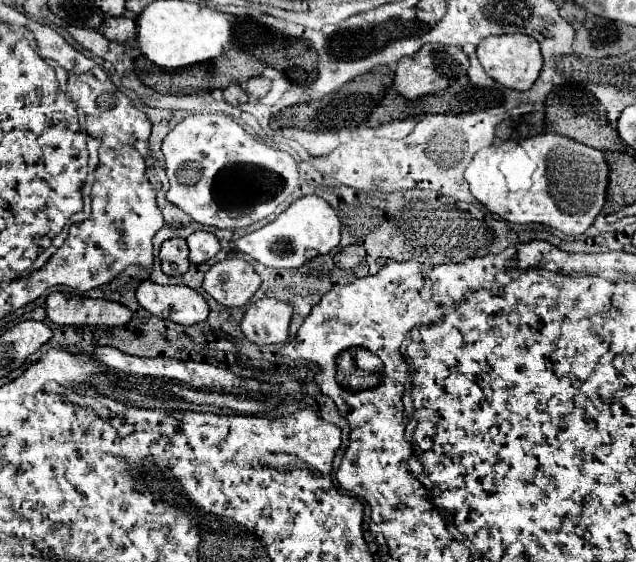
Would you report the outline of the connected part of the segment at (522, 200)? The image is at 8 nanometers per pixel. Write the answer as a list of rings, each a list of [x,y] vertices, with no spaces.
[[[541,133],[523,139],[509,139],[481,149],[465,169],[465,179],[471,187],[473,197],[481,201],[491,213],[503,217],[505,221],[541,223],[559,229],[565,235],[581,235],[591,227],[591,223],[603,209],[609,183],[609,167],[603,157],[603,151],[579,145],[569,137],[561,137],[555,133]]]

